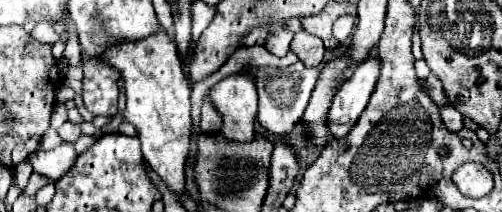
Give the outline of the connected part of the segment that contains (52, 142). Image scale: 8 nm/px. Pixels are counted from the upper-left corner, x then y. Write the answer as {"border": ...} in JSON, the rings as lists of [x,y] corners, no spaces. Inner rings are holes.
{"border":[[[50,128],[44,136],[42,136],[42,142],[40,142],[40,150],[52,150],[52,148],[56,148],[58,144],[62,142],[62,138],[58,136],[58,132],[54,130],[54,128]]]}

